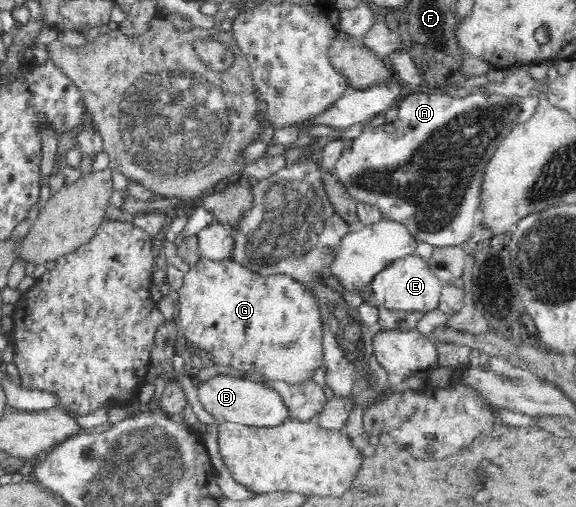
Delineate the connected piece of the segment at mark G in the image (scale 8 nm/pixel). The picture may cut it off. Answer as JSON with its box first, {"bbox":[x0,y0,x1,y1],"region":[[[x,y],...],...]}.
{"bbox":[177,256,323,383],"region":[[[201,256],[199,262],[190,267],[189,272],[184,276],[183,286],[177,291],[179,296],[179,326],[181,331],[191,346],[195,346],[199,350],[205,350],[207,354],[211,354],[211,360],[215,364],[231,366],[233,368],[242,370],[243,372],[261,372],[262,378],[285,380],[289,383],[302,383],[308,381],[313,377],[313,372],[321,365],[323,365],[323,350],[322,350],[322,324],[320,319],[320,312],[316,305],[315,297],[311,296],[311,292],[307,291],[301,283],[296,283],[288,275],[282,273],[282,270],[275,270],[273,274],[266,274],[261,276],[256,272],[248,270],[242,264],[237,264],[230,259],[211,260],[207,257]]]}

